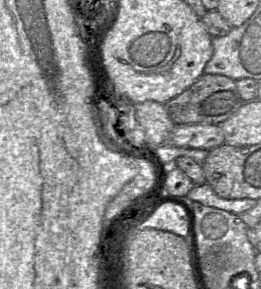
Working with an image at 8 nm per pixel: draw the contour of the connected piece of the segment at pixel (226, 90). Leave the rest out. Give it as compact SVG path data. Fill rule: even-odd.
M203 74L183 93L164 105L175 125L218 125L229 119L243 103L237 90L235 80L219 74Z

